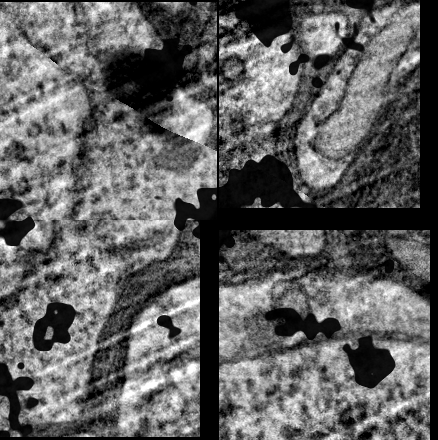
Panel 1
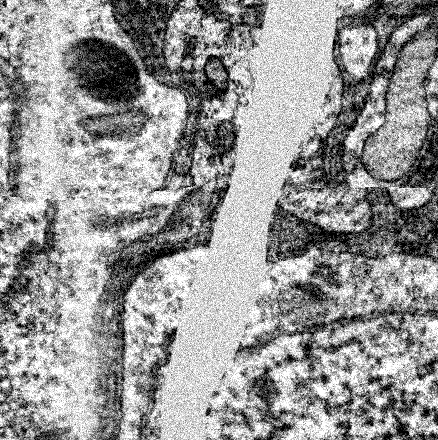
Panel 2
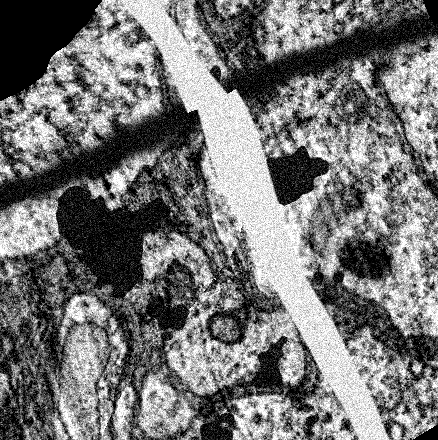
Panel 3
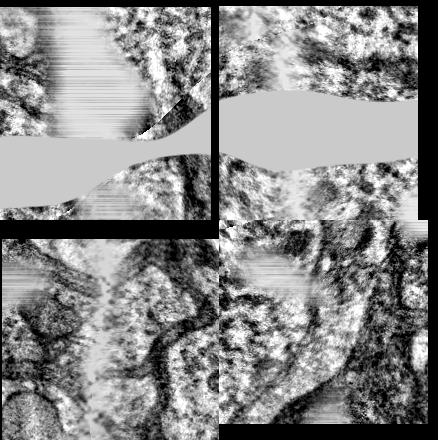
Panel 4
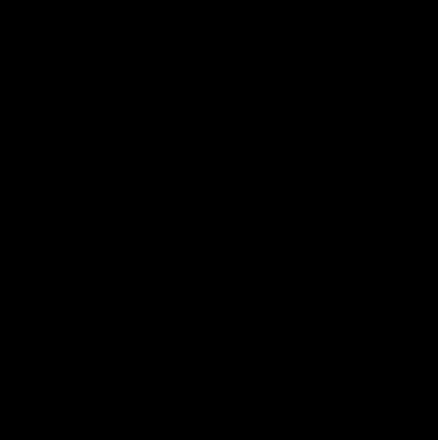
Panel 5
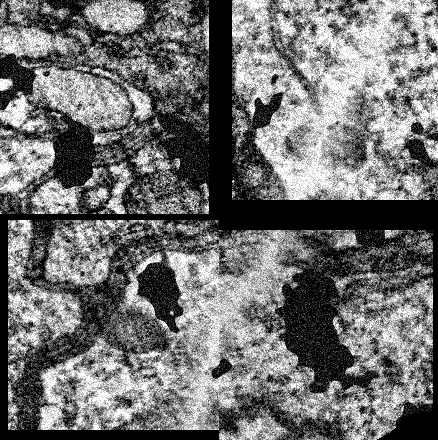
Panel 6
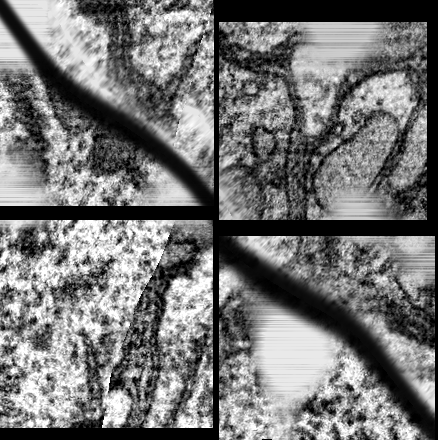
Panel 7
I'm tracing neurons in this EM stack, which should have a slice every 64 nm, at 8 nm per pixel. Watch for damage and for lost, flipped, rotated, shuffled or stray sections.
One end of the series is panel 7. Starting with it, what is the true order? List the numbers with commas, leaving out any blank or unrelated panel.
7, 6, 4, 3, 2, 1

